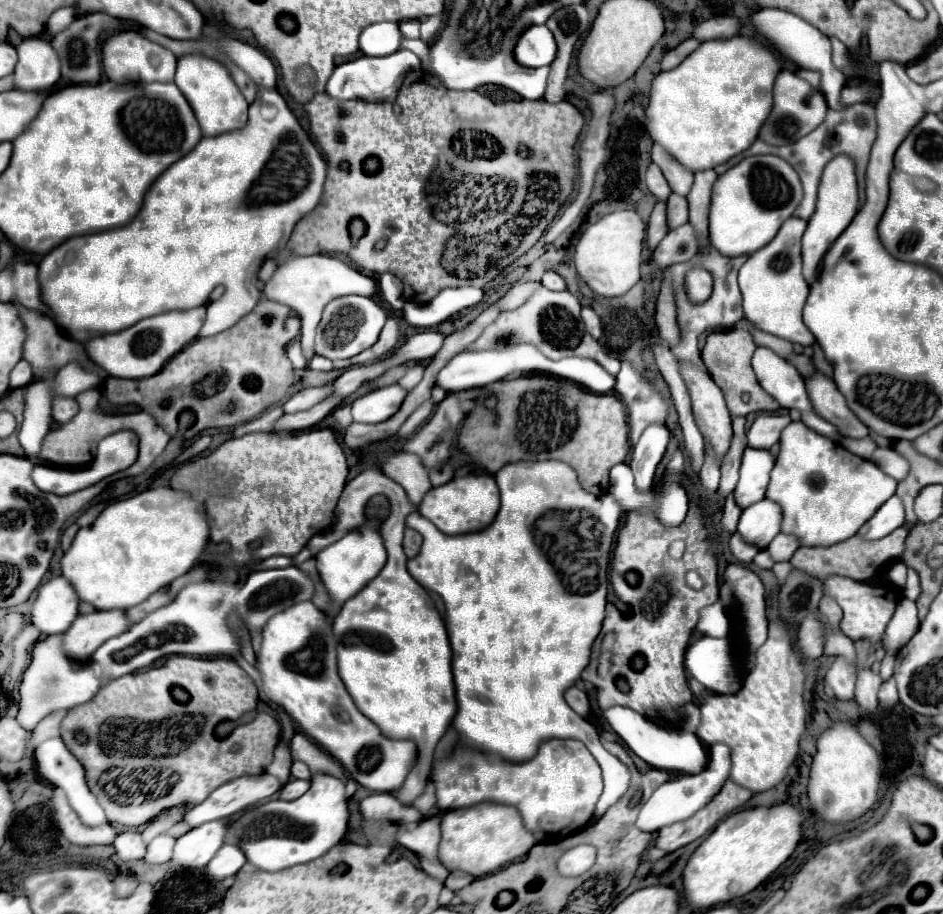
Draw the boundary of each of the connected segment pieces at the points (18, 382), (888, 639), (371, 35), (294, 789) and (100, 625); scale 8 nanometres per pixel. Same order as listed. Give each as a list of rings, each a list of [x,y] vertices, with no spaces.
[[[20,360],[14,370],[10,372],[10,388],[24,388],[30,384],[30,378],[32,378],[32,370],[30,370],[30,364],[26,364],[26,360]]]
[[[906,600],[906,602],[898,602],[896,612],[890,620],[890,624],[886,626],[884,632],[884,650],[900,650],[916,632],[918,632],[918,616],[916,616],[916,604]]]
[[[394,22],[372,24],[360,34],[360,50],[366,56],[388,56],[400,48],[400,30]]]
[[[288,780],[280,790],[280,800],[300,798],[304,792],[308,792],[308,788],[310,788],[308,780]]]
[[[106,610],[78,616],[62,634],[62,650],[70,660],[86,662],[108,638],[128,630],[124,610]]]

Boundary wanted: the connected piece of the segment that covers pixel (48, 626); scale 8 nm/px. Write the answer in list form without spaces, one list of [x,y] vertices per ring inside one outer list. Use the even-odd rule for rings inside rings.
[[[56,576],[38,588],[38,596],[30,608],[30,624],[42,634],[64,632],[76,616],[78,596],[66,578]]]

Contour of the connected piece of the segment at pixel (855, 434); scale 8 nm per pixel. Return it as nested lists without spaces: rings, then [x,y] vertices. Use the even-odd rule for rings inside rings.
[[[816,370],[804,382],[806,382],[806,390],[808,390],[808,398],[812,402],[812,408],[818,416],[822,416],[828,422],[832,422],[834,426],[838,426],[842,436],[848,436],[848,438],[866,438],[868,436],[868,428],[850,412],[844,396],[836,388],[834,380],[830,380],[826,374]]]

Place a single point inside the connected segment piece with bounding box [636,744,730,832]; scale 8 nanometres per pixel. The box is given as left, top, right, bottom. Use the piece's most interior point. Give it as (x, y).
(678, 799)

